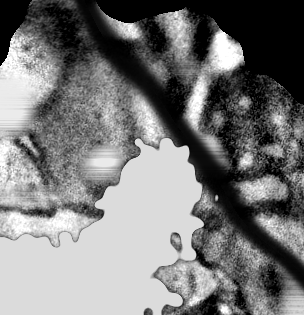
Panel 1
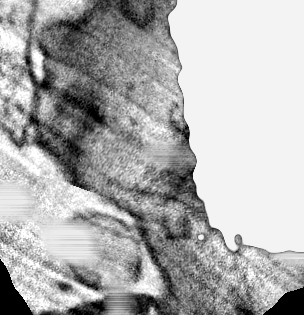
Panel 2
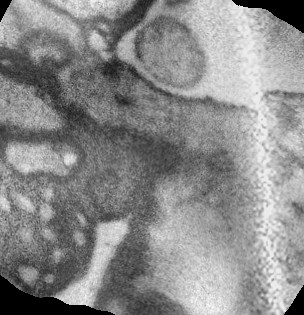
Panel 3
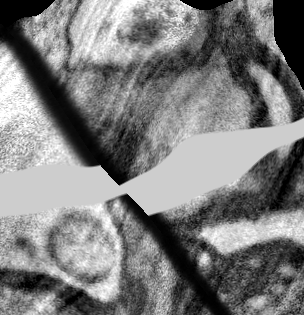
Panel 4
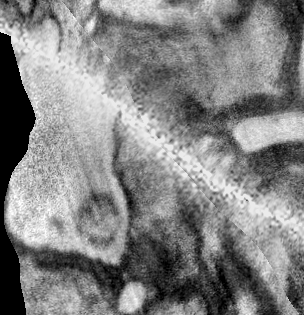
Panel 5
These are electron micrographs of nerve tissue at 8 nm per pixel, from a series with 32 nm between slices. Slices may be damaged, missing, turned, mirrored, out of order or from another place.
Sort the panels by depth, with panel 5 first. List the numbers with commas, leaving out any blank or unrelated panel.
5, 4, 3, 1, 2

